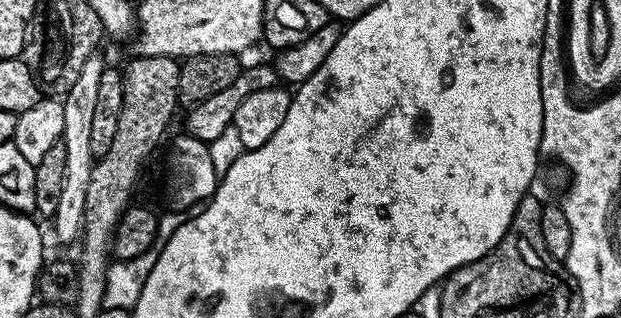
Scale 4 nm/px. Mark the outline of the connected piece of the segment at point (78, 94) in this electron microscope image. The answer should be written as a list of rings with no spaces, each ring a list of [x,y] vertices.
[[[100,54],[87,57],[78,79],[63,97],[63,133],[60,143],[66,146],[67,165],[59,206],[53,216],[55,231],[63,245],[74,244],[83,230],[87,181],[91,181],[91,169],[95,162],[95,156],[91,153],[91,120],[95,114],[99,77],[106,66],[106,60],[101,60]]]

